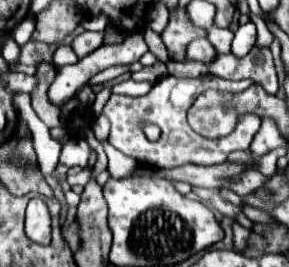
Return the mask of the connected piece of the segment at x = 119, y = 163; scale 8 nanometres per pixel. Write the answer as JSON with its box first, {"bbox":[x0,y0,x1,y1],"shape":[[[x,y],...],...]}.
{"bbox":[104,142,146,180],"shape":[[[104,142],[104,150],[106,150],[106,156],[108,156],[108,172],[110,172],[110,176],[116,178],[116,180],[134,176],[136,168],[146,168],[146,166],[142,166],[140,162],[136,162],[134,158],[128,158],[126,154],[122,154],[122,152],[118,152],[116,148],[108,146],[108,142]]]}

